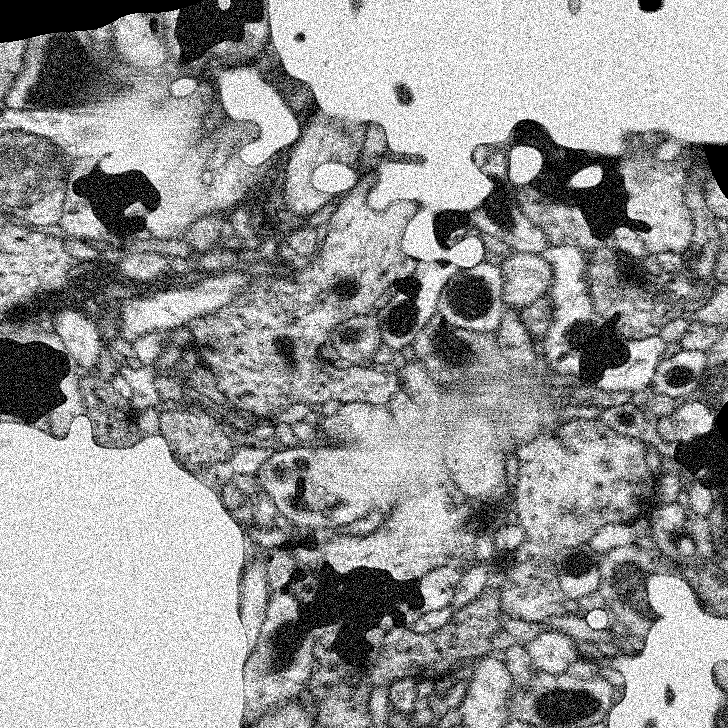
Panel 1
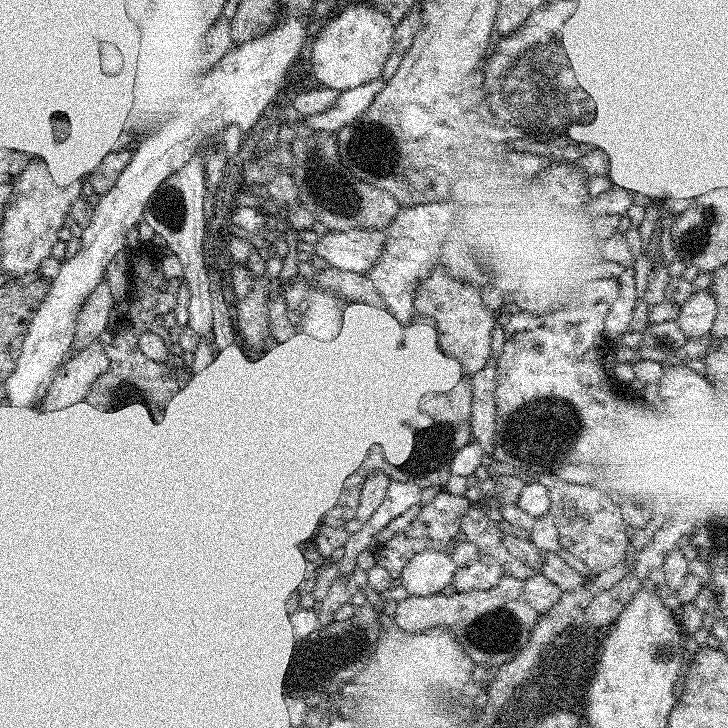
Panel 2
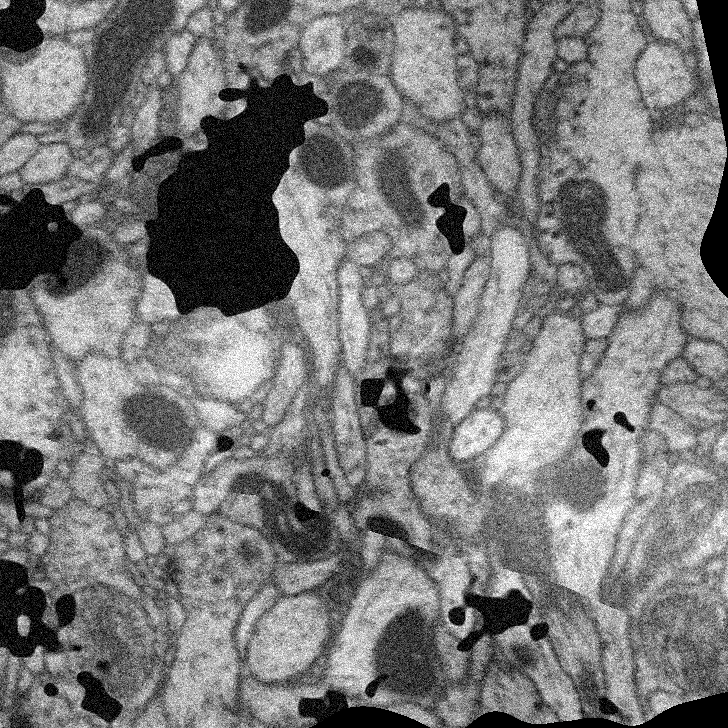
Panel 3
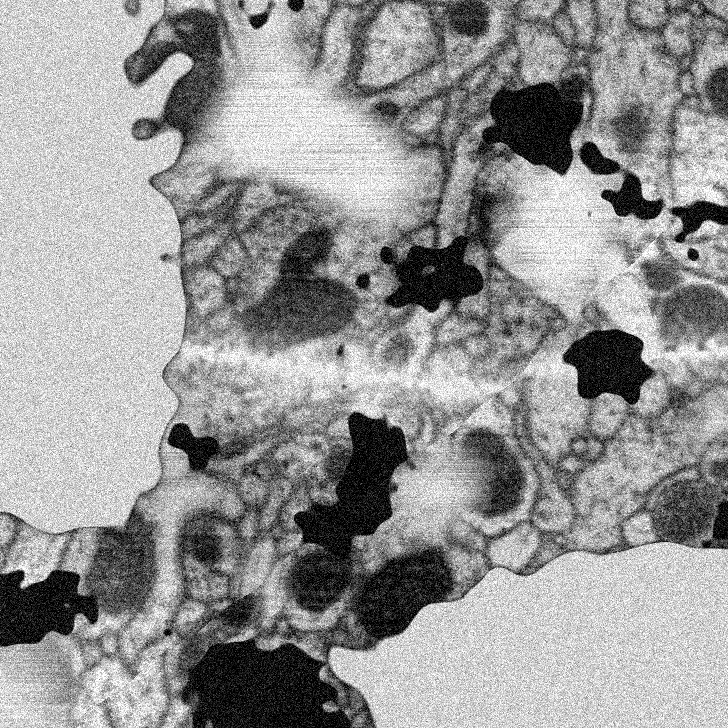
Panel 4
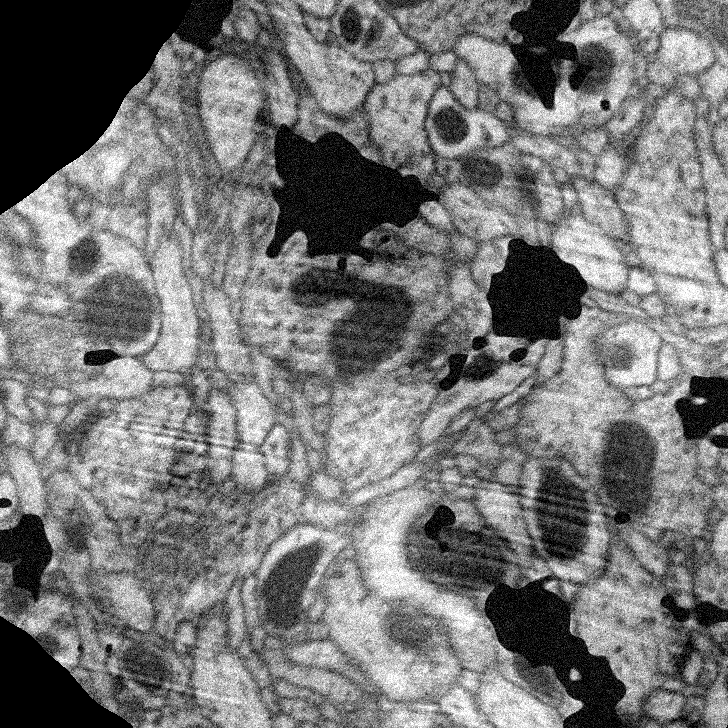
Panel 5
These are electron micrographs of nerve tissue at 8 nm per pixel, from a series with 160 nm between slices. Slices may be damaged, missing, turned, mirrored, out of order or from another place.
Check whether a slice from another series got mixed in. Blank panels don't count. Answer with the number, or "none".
none

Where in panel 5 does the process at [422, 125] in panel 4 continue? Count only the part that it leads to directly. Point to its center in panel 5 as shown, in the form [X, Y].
[284, 114]

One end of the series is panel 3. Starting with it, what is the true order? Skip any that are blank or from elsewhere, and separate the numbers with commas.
3, 2, 1, 5, 4

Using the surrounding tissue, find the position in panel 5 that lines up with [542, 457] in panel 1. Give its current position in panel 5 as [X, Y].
[612, 197]

